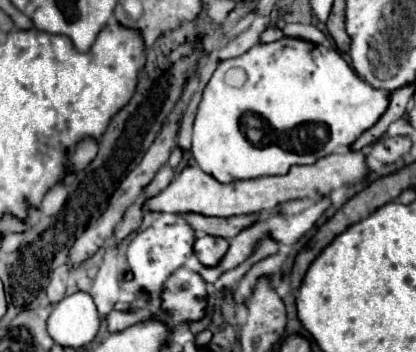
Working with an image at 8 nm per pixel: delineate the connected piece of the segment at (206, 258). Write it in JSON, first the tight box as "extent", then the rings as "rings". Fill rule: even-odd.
{"extent":[194,236,228,266],"rings":[[[202,236],[196,240],[194,250],[204,266],[216,266],[228,250],[228,240],[218,236]]]}

